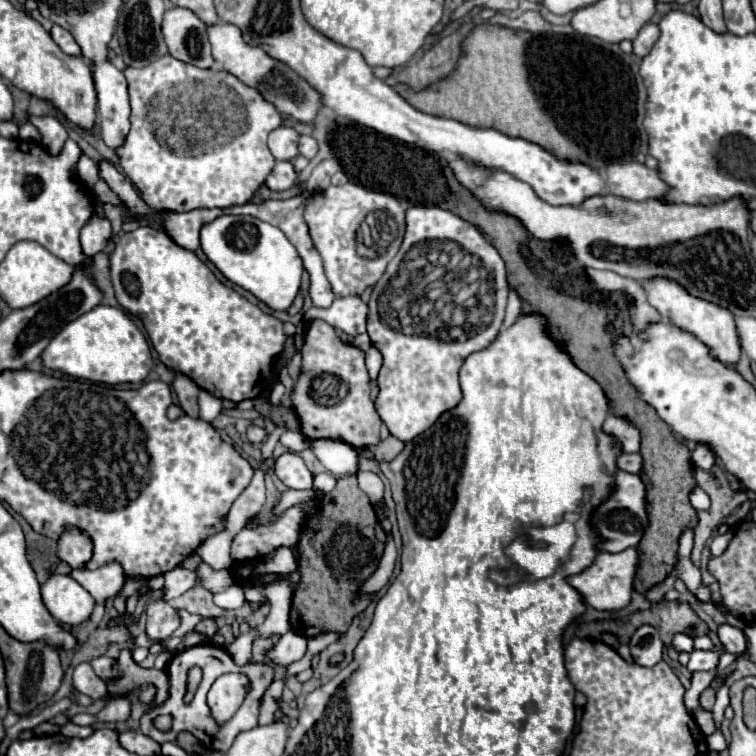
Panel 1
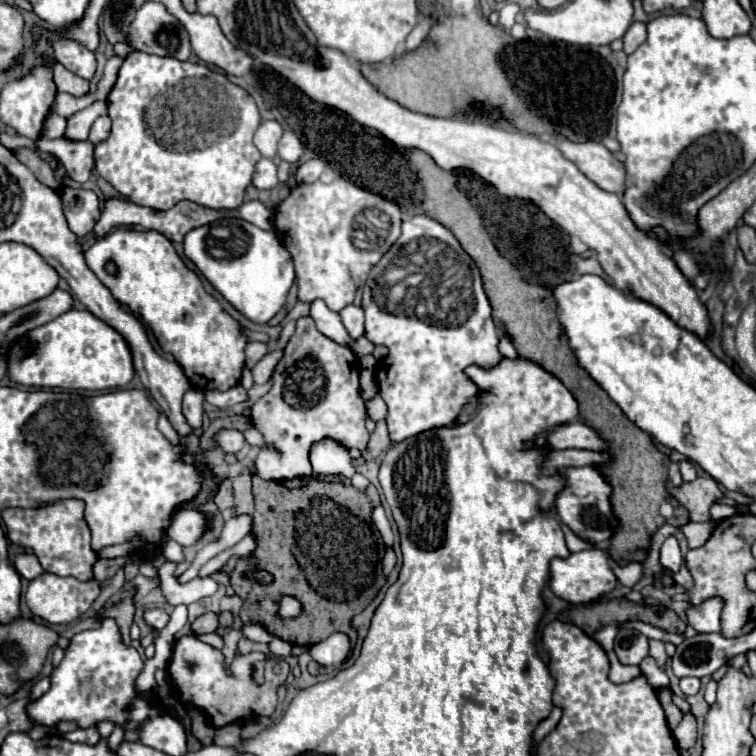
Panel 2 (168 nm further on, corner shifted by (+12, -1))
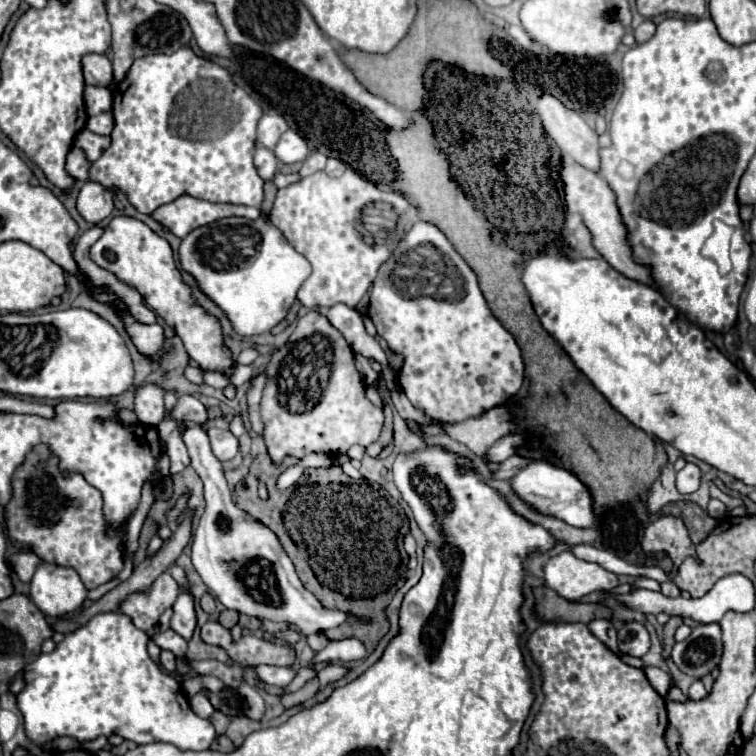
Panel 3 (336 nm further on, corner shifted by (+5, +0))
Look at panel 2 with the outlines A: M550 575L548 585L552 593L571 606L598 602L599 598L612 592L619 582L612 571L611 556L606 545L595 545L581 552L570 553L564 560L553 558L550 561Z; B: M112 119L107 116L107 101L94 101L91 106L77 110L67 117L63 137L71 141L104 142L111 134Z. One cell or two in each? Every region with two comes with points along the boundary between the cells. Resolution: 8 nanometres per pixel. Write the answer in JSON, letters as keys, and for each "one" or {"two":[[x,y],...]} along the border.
{"A":"one","B":{"two":[[106,115],[100,115],[91,124],[87,135],[88,140]]}}

